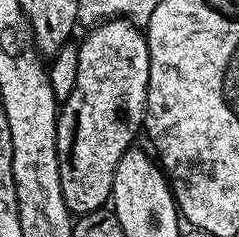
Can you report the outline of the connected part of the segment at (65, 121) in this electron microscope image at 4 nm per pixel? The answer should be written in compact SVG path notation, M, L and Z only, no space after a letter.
M126 18L106 19L99 25L91 28L84 40L79 40L78 46L78 81L76 87L70 93L70 97L63 100L56 117L56 152L58 153L58 173L62 185L62 197L66 201L69 211L73 216L88 215L92 211L101 210L112 198L112 186L114 185L114 173L118 169L118 161L133 146L136 134L141 134L144 125L144 111L148 107L148 82L150 81L150 53L148 52L148 36L137 24Z

